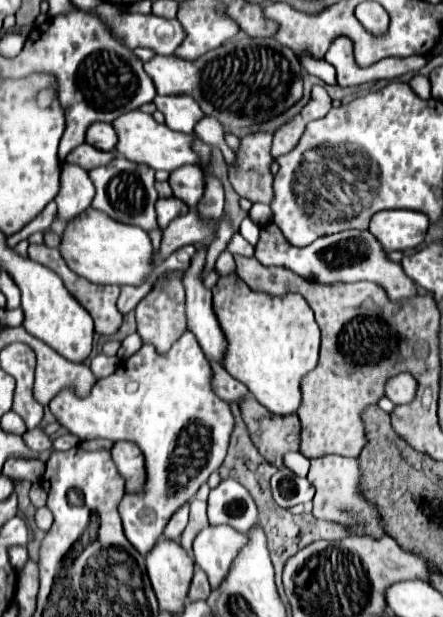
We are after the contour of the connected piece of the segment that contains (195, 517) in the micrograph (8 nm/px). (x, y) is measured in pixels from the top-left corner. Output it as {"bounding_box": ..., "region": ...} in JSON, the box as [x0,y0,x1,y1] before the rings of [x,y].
{"bounding_box":[181,499,209,553],"region":[[[193,499],[189,509],[191,509],[191,511],[189,511],[189,523],[187,523],[187,527],[185,527],[183,535],[181,535],[181,547],[183,547],[187,553],[191,553],[191,543],[193,543],[193,539],[195,539],[195,535],[209,525],[209,523],[207,523],[207,503]]]}

